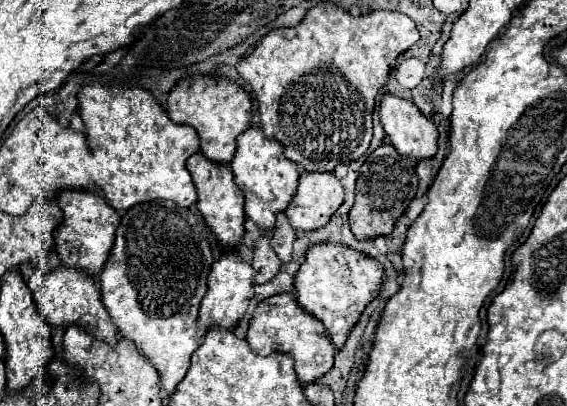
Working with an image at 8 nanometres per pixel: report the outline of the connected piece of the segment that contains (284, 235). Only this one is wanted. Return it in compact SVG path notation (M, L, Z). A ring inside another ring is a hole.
M280 212L276 216L276 226L274 226L274 232L272 232L272 246L278 254L278 258L282 262L288 262L290 256L292 256L292 242L296 238L296 230L290 228L290 222L286 220L286 214Z

